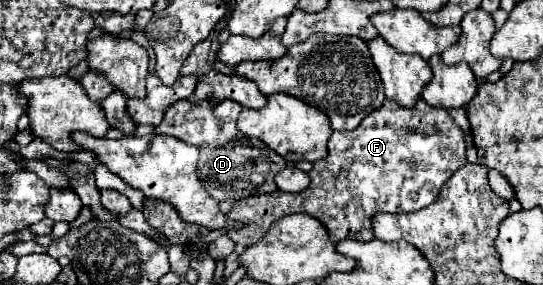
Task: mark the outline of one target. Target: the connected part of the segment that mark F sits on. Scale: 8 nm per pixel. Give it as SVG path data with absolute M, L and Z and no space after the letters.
M386 100L384 108L380 112L372 112L372 116L366 116L362 124L352 132L334 132L328 140L328 156L314 162L310 176L310 186L300 194L288 194L288 192L274 192L274 200L270 200L270 194L254 194L244 200L240 200L228 216L232 220L238 220L246 226L242 226L240 232L230 232L228 236L242 246L252 246L264 234L268 234L268 228L278 222L280 218L296 212L306 212L320 222L330 232L330 240L334 244L342 240L360 240L368 242L374 238L372 230L372 216L378 212L416 212L428 204L432 204L442 184L466 164L466 148L468 142L464 138L464 132L456 126L454 118L448 112L440 112L440 108L428 108L424 100L416 104L416 112L412 108L400 108L400 104Z

